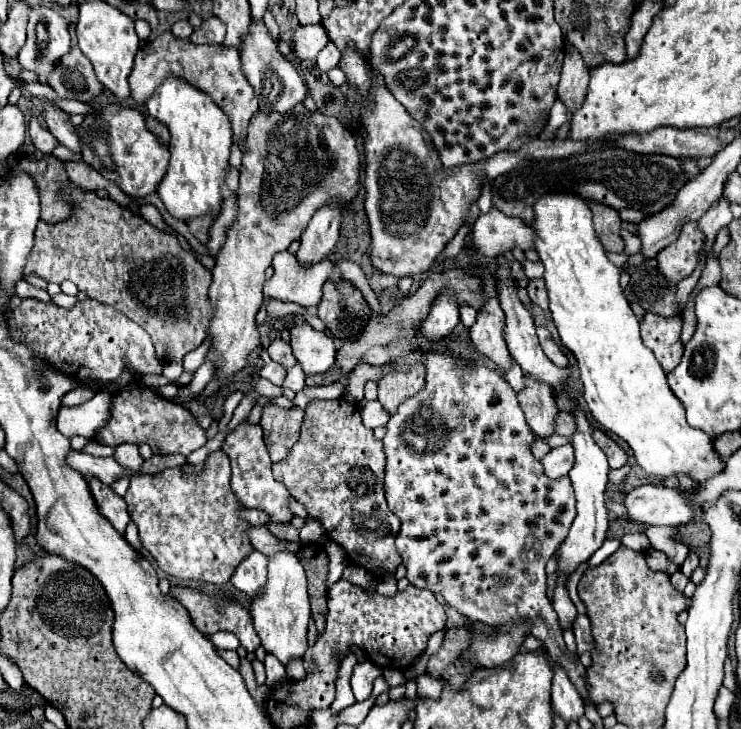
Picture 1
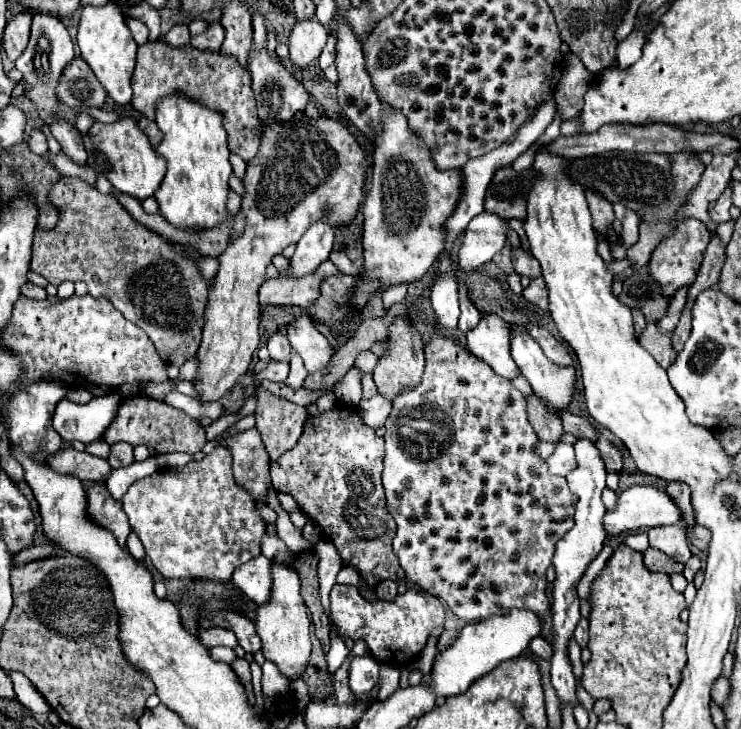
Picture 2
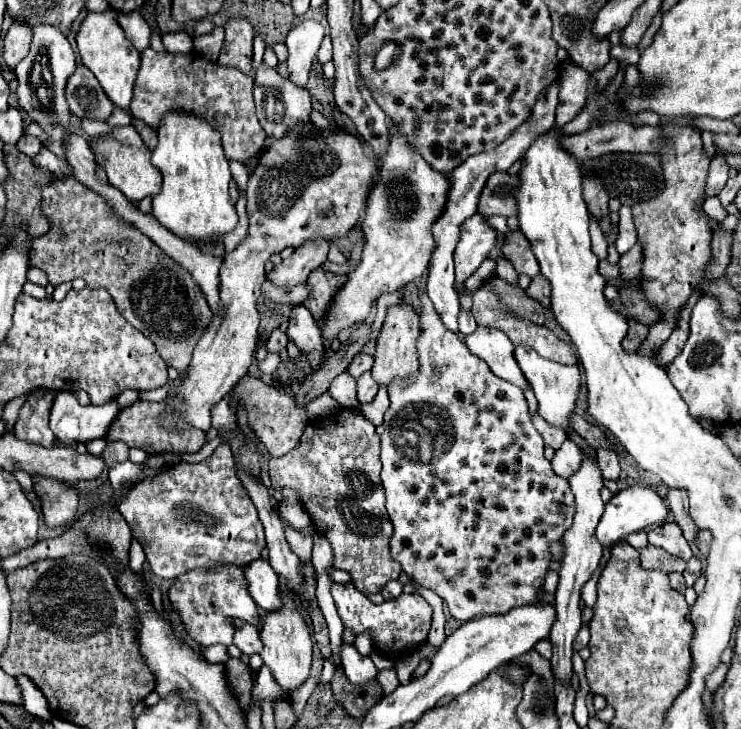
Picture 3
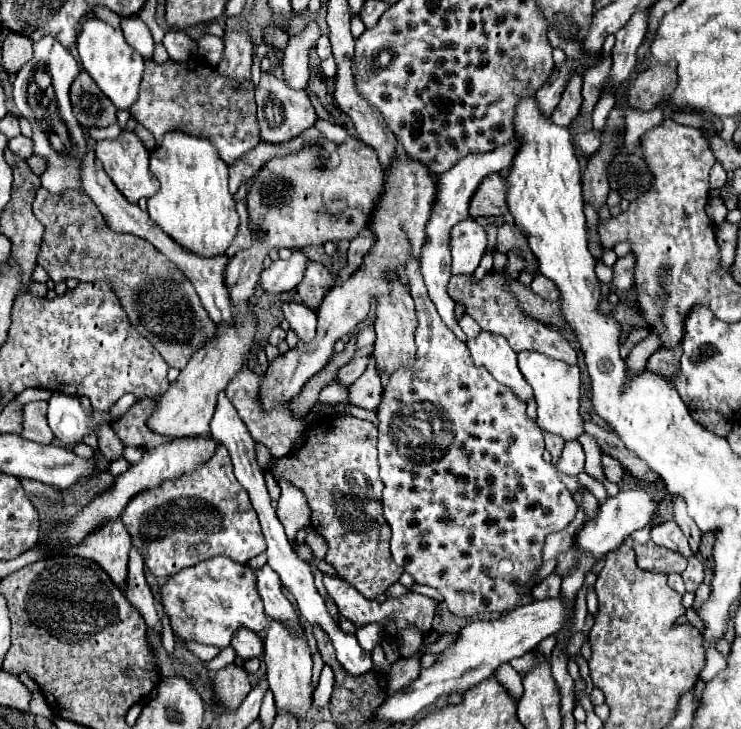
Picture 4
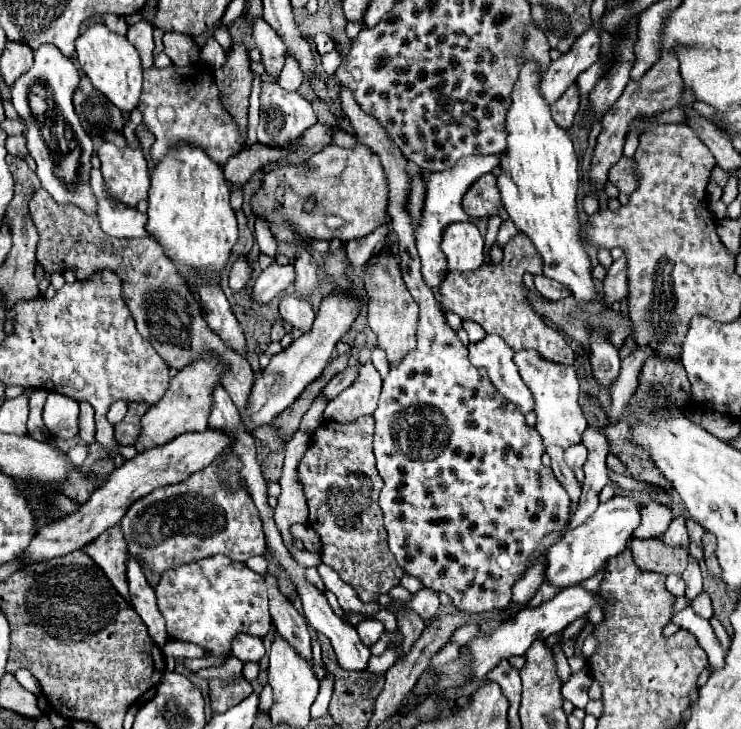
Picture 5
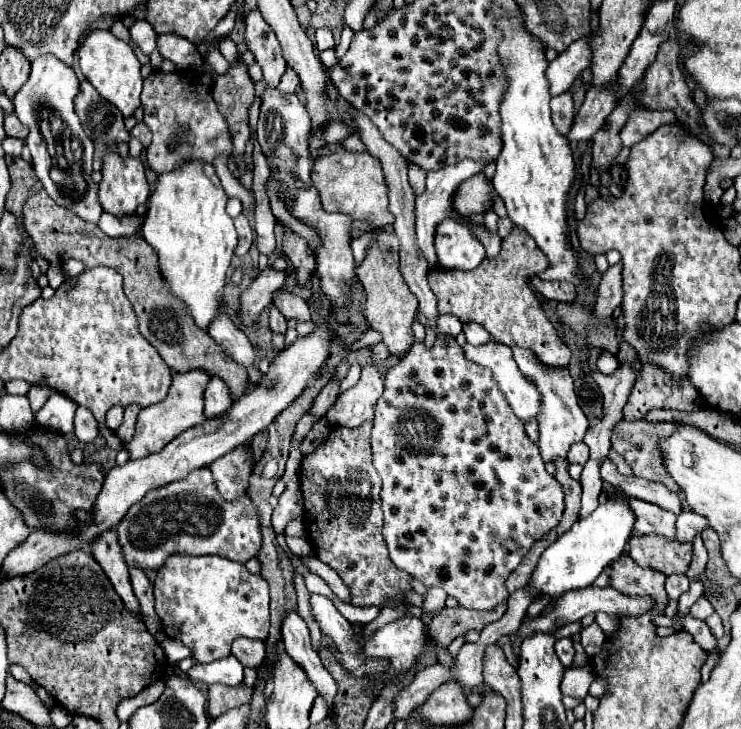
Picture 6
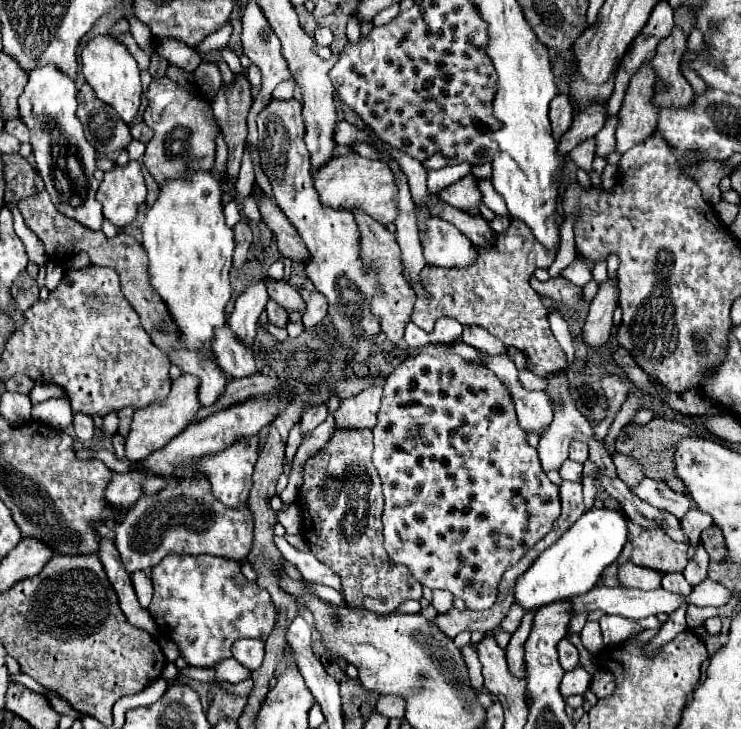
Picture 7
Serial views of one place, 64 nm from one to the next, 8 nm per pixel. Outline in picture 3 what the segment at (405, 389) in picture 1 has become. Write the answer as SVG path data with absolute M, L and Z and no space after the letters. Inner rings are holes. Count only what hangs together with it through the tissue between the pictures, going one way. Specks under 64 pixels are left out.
M400 302L398 306L390 306L378 336L374 368L372 368L372 376L380 386L388 388L394 378L406 378L418 374L418 354L416 354L418 336L420 336L420 318L414 312L414 308L404 302Z

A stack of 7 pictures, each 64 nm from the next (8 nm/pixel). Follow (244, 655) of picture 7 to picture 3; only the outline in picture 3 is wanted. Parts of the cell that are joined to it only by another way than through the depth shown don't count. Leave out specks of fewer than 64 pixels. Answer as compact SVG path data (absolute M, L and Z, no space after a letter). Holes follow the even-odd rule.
M234 620L234 644L242 650L242 654L252 656L262 652L262 640L258 638L258 628L254 628L252 624L246 624L244 620Z

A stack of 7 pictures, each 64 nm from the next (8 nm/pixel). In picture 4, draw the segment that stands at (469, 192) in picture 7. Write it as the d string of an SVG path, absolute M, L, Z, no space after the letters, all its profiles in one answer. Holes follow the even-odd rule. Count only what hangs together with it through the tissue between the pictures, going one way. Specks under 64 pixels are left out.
M498 172L486 176L478 186L478 192L472 196L470 214L472 216L502 216L508 212L506 204L506 178Z

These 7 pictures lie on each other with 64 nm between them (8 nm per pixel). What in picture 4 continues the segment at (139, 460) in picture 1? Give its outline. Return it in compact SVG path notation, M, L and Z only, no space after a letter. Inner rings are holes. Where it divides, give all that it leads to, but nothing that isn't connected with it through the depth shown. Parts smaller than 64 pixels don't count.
M104 426L98 432L98 442L100 442L100 452L108 462L114 462L118 458L122 458L124 452L124 444L118 440L118 436L114 436L114 432L110 430L110 426Z

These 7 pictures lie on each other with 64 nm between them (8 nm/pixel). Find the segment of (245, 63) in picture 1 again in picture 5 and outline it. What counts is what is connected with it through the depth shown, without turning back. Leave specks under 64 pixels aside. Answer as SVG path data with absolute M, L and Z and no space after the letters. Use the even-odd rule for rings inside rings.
M264 82L262 84L262 94L260 94L260 124L258 124L258 142L266 146L276 146L276 148L286 148L290 146L300 134L314 126L318 122L312 104L300 96L298 92L286 92L280 84L276 82Z

